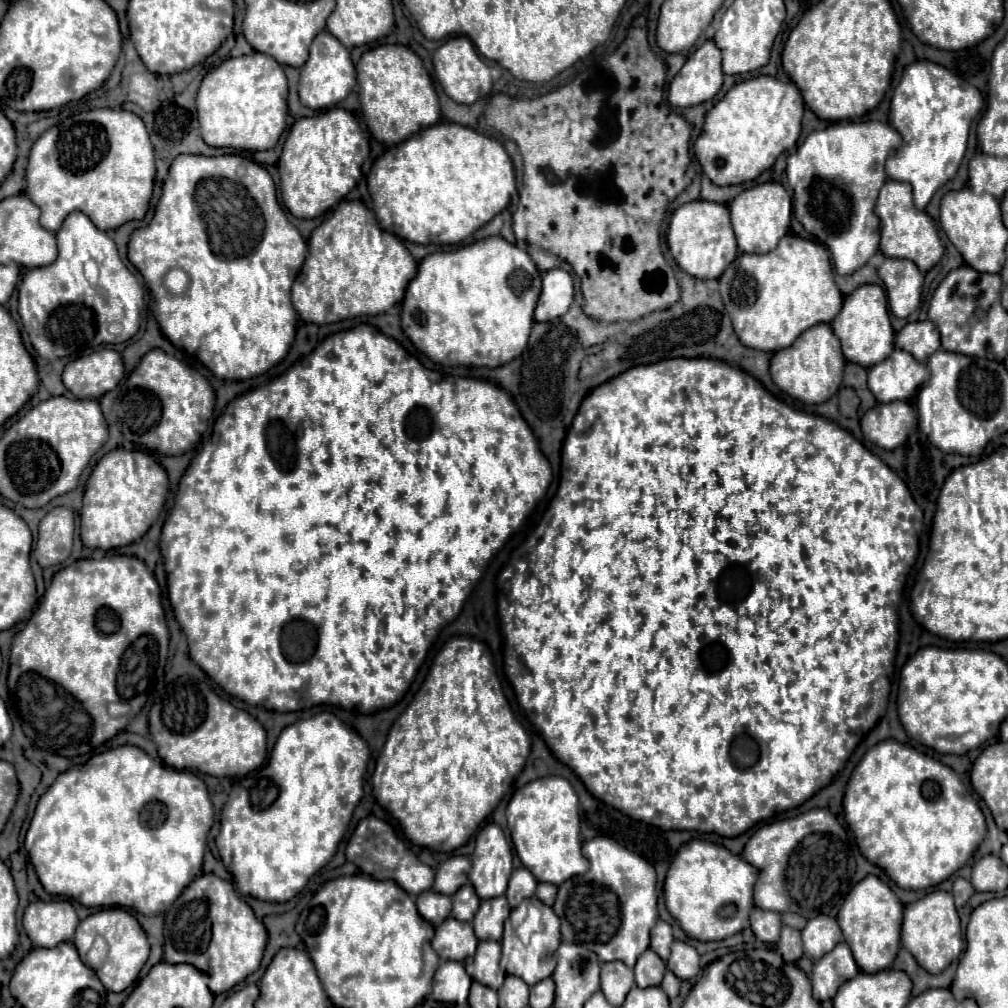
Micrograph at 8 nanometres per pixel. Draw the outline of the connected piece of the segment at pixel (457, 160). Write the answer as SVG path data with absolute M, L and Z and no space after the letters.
M439 122L413 134L377 158L367 176L367 184L372 210L383 230L415 244L459 244L507 208L511 194L515 192L515 172L511 158L497 140L461 124Z

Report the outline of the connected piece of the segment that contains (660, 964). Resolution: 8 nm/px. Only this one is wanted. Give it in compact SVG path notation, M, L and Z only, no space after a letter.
M647 948L635 964L635 982L639 988L647 986L659 986L663 980L663 974L667 970L667 964L651 950Z

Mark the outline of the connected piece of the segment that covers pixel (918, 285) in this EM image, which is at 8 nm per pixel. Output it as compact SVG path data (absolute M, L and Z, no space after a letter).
M887 258L879 266L879 278L887 288L889 308L897 318L913 314L921 302L923 274L911 260Z

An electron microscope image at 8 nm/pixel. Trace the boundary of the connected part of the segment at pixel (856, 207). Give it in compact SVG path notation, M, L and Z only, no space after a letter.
M835 122L825 130L811 132L805 142L787 158L787 178L793 188L793 212L803 228L813 234L833 256L839 274L851 274L861 268L879 246L879 218L873 212L879 188L885 184L885 162L901 146L899 132L885 122Z

